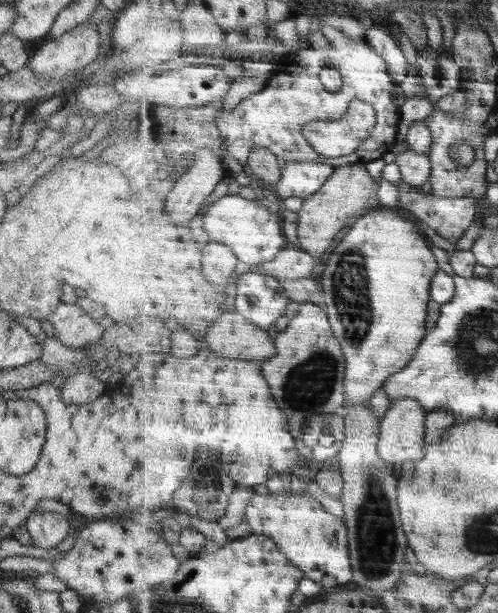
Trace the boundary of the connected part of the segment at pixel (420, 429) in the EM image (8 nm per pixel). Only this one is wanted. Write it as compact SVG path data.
M404 398L395 401L381 421L381 442L379 451L381 456L390 463L417 462L426 455L426 436L428 411L419 399Z

